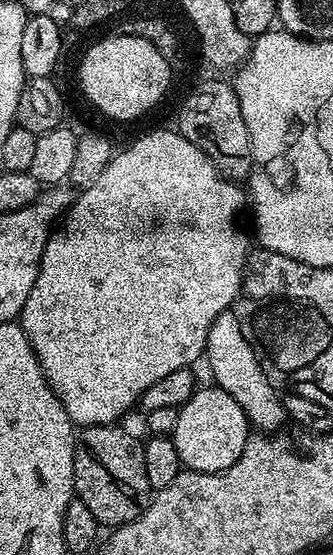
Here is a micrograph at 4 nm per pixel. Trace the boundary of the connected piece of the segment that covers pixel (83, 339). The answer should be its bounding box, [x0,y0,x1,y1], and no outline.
[19,128,251,428]

